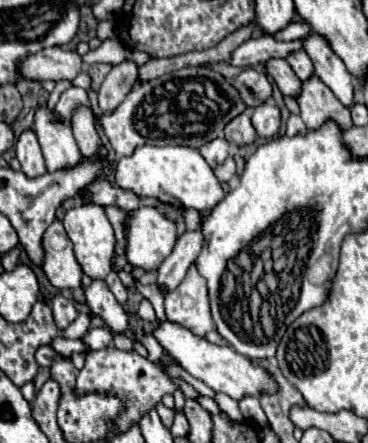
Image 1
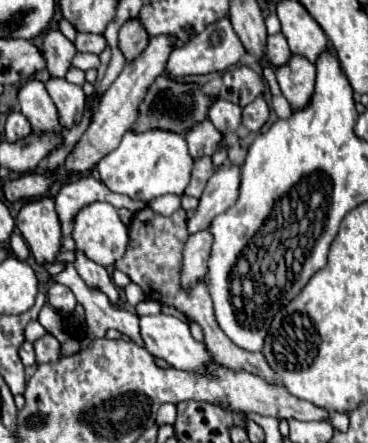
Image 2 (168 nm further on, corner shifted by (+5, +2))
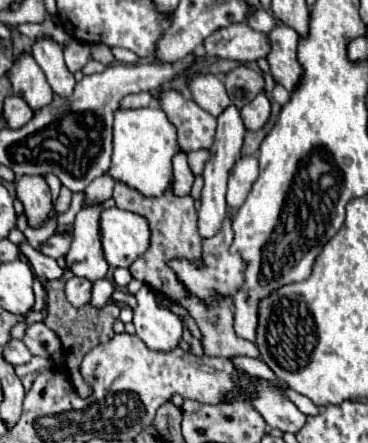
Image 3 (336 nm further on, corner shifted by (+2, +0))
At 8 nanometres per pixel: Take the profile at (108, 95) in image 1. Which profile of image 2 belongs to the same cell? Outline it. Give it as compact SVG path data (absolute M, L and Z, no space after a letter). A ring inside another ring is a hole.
M132 18L132 20L126 20L120 28L120 34L118 34L118 42L120 42L120 50L122 54L126 56L126 60L134 60L150 42L150 36L146 32L146 28L142 26L140 18Z

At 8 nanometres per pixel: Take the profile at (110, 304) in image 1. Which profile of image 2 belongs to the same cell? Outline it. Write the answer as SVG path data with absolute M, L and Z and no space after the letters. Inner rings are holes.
M76 250L74 268L76 268L76 272L80 274L80 278L82 278L86 284L100 288L100 290L112 300L112 304L118 302L118 290L116 290L116 286L114 286L110 274L106 272L104 266L92 262L82 250Z

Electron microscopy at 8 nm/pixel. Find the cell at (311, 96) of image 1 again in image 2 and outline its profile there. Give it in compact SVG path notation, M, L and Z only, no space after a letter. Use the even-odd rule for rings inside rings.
M292 54L290 60L284 66L278 66L274 72L292 110L302 108L302 104L310 100L310 92L314 92L314 64L300 54Z

